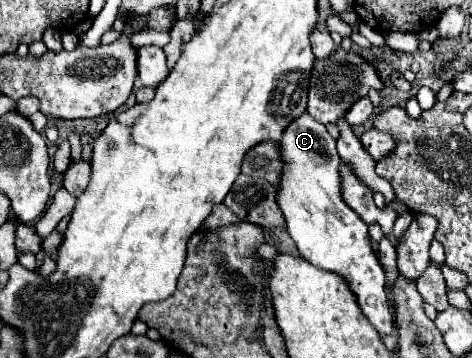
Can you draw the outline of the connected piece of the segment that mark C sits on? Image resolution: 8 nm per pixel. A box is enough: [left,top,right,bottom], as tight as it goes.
[276,112,394,334]

